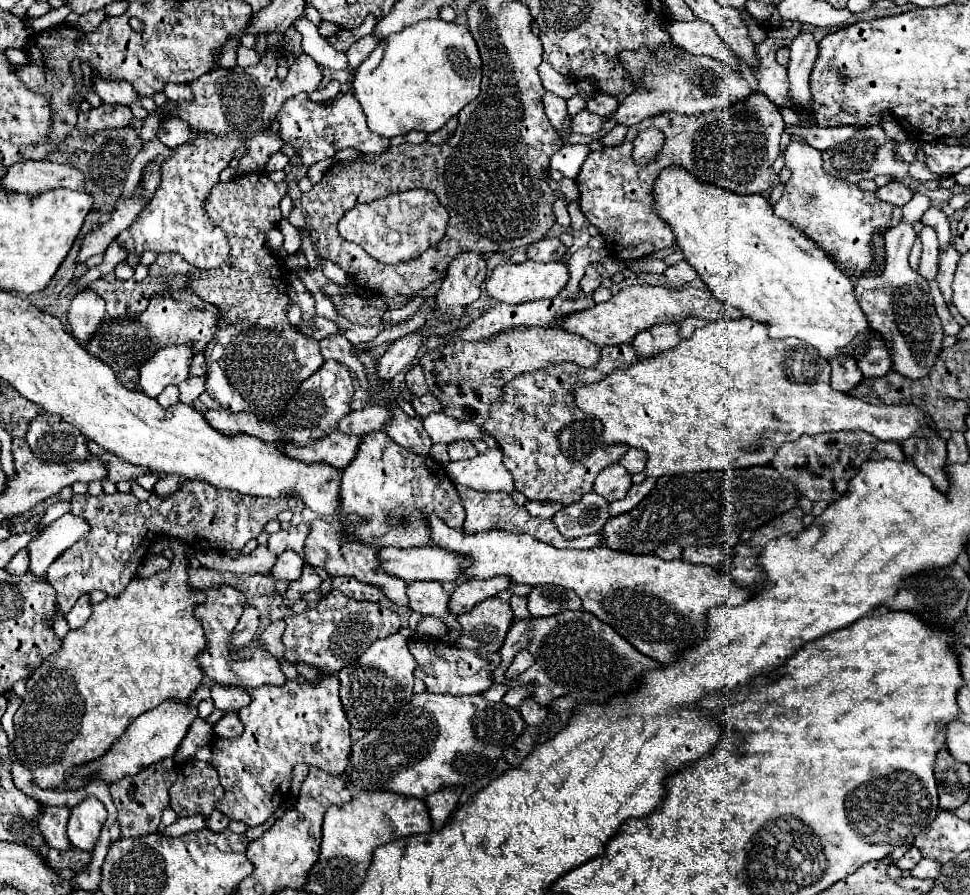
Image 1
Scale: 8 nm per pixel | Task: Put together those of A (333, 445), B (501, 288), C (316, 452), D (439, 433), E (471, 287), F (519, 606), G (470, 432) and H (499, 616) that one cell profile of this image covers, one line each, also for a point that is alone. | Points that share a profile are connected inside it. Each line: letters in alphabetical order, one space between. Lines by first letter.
A C
B
D G
E
F
H

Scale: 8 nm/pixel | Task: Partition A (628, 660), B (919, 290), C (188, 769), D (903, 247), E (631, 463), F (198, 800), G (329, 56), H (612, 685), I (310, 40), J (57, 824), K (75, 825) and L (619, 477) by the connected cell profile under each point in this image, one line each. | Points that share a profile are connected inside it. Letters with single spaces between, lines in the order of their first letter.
A H
B D
C F
E
G I
J
K
L

